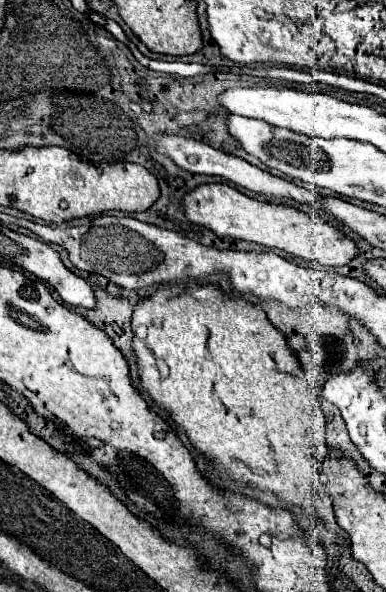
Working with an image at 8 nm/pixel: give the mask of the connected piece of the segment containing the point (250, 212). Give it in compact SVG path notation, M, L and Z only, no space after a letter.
M201 184L183 196L183 212L189 222L211 230L219 238L245 240L267 248L283 250L291 256L319 262L323 266L343 266L357 254L355 242L335 230L321 216L299 212L293 206L273 206L247 198L229 184Z

